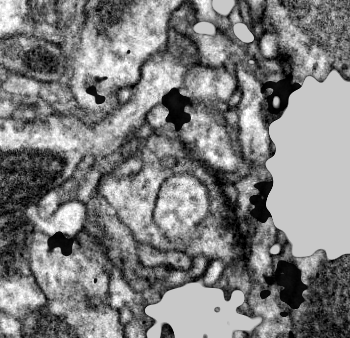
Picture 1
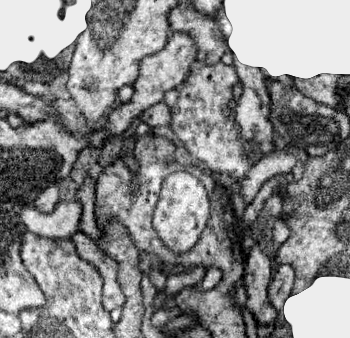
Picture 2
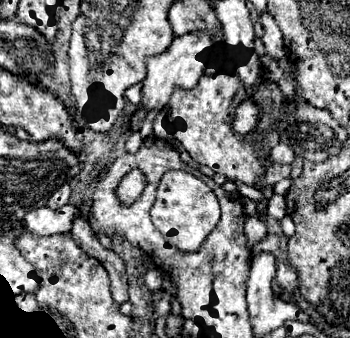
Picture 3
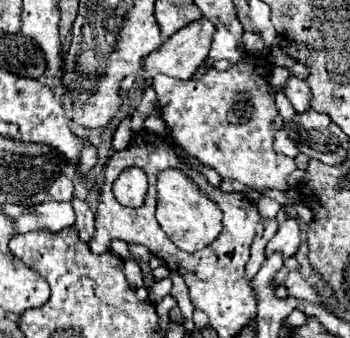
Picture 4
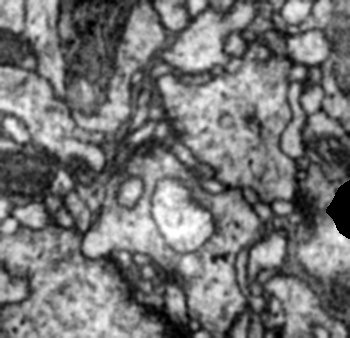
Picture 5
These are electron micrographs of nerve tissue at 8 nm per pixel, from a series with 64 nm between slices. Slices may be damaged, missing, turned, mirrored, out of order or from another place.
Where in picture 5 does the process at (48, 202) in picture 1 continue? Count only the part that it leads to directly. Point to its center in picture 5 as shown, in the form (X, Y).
(63, 184)

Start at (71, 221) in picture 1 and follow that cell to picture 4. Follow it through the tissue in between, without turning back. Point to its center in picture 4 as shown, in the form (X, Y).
(53, 215)

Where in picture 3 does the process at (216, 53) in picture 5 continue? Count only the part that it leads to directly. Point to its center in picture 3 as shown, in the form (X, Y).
(185, 64)

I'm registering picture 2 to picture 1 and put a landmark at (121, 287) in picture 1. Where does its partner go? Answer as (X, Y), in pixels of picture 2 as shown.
(114, 290)

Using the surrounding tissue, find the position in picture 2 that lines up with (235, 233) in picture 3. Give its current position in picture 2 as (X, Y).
(227, 237)

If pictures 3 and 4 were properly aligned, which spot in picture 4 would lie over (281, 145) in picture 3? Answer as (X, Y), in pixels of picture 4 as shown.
(279, 141)

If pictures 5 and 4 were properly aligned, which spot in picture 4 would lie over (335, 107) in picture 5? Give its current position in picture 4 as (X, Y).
(330, 109)

